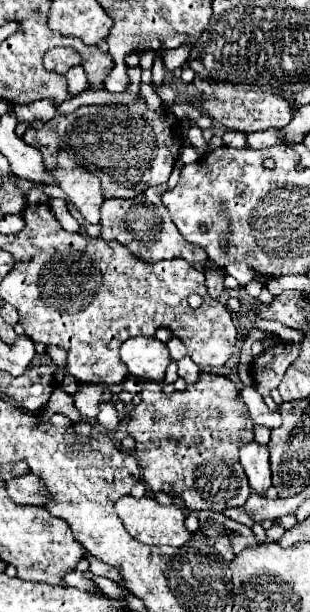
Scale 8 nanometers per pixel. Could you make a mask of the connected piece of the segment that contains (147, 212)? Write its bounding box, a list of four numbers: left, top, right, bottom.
[102,164,210,266]

